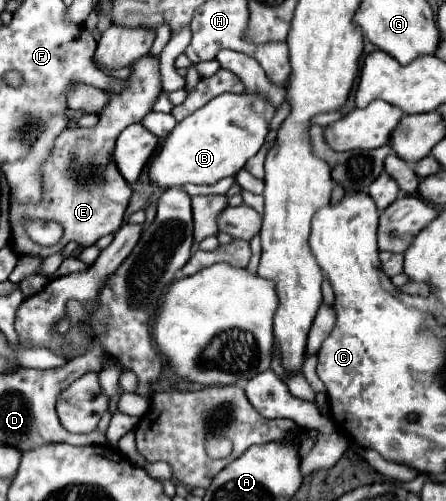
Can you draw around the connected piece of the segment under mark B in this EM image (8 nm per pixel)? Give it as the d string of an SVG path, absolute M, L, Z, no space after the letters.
M227 92L227 94L213 98L201 110L197 110L195 114L181 120L171 130L171 134L163 140L157 154L149 162L151 184L167 190L167 188L185 186L185 184L215 184L221 178L235 176L245 166L245 162L249 158L253 158L259 152L259 148L263 146L273 114L275 114L275 108L269 102L265 102L265 98L259 94L245 94L245 92L243 94L231 94L231 92Z

